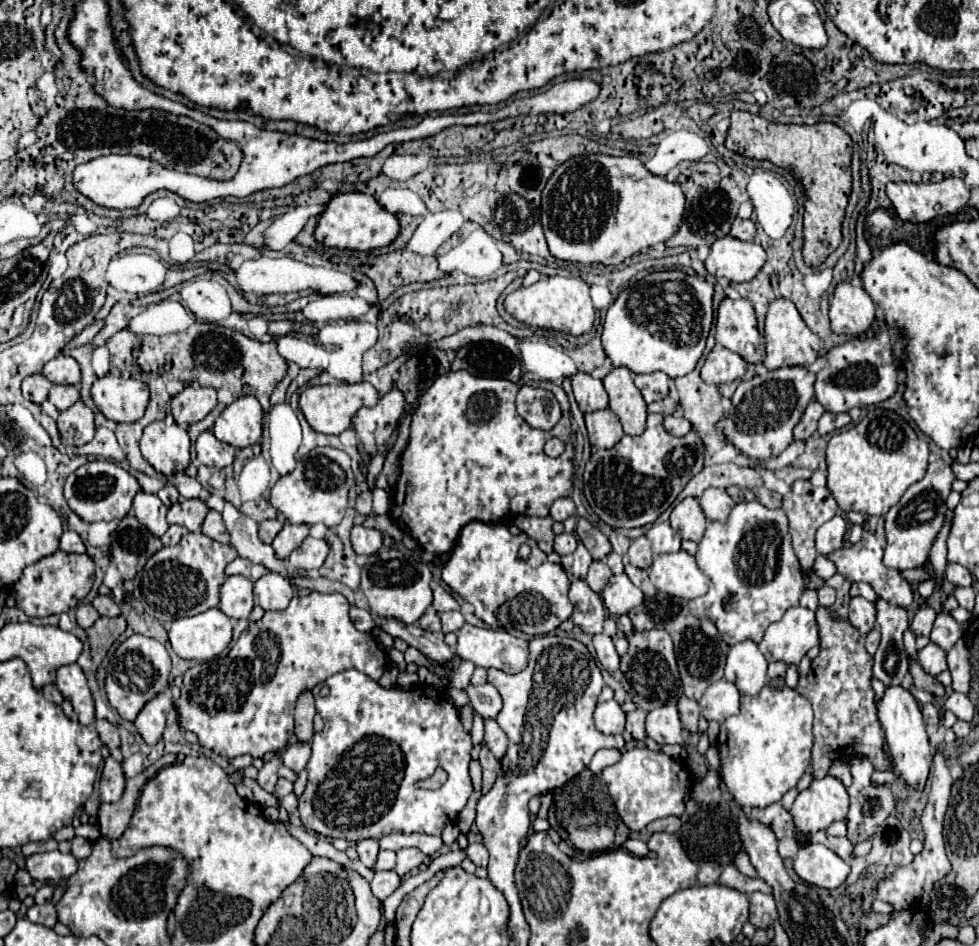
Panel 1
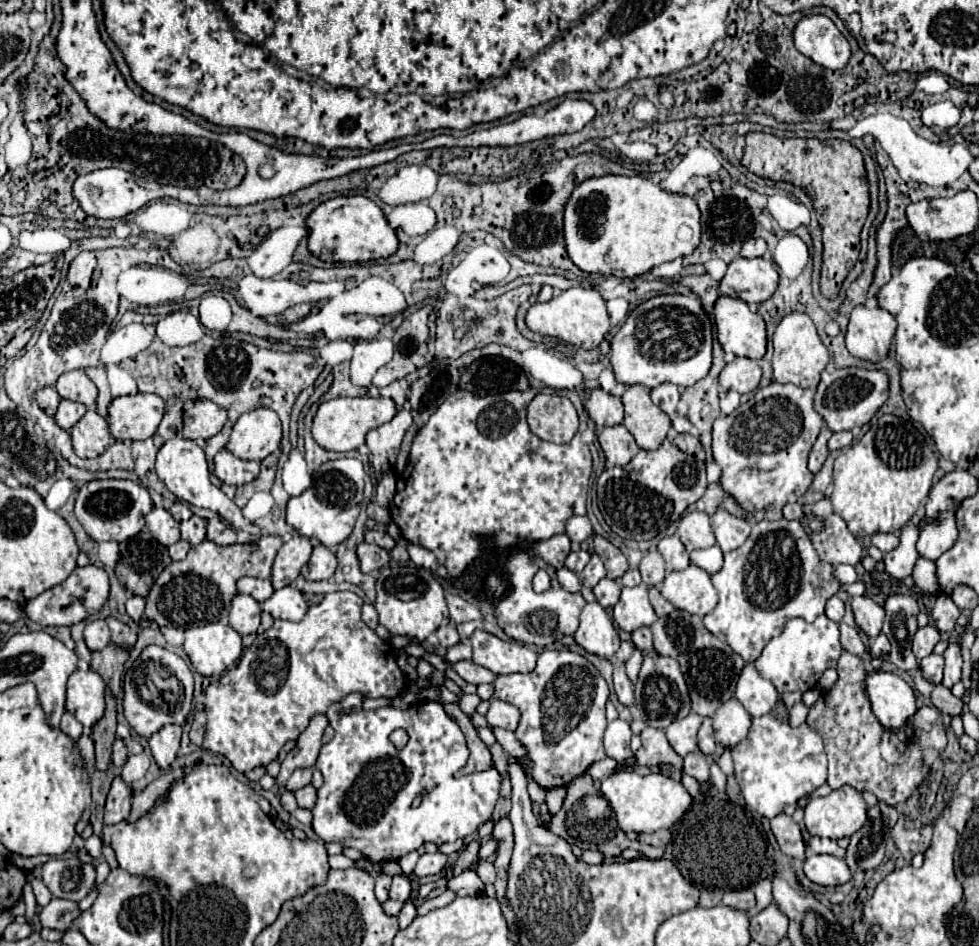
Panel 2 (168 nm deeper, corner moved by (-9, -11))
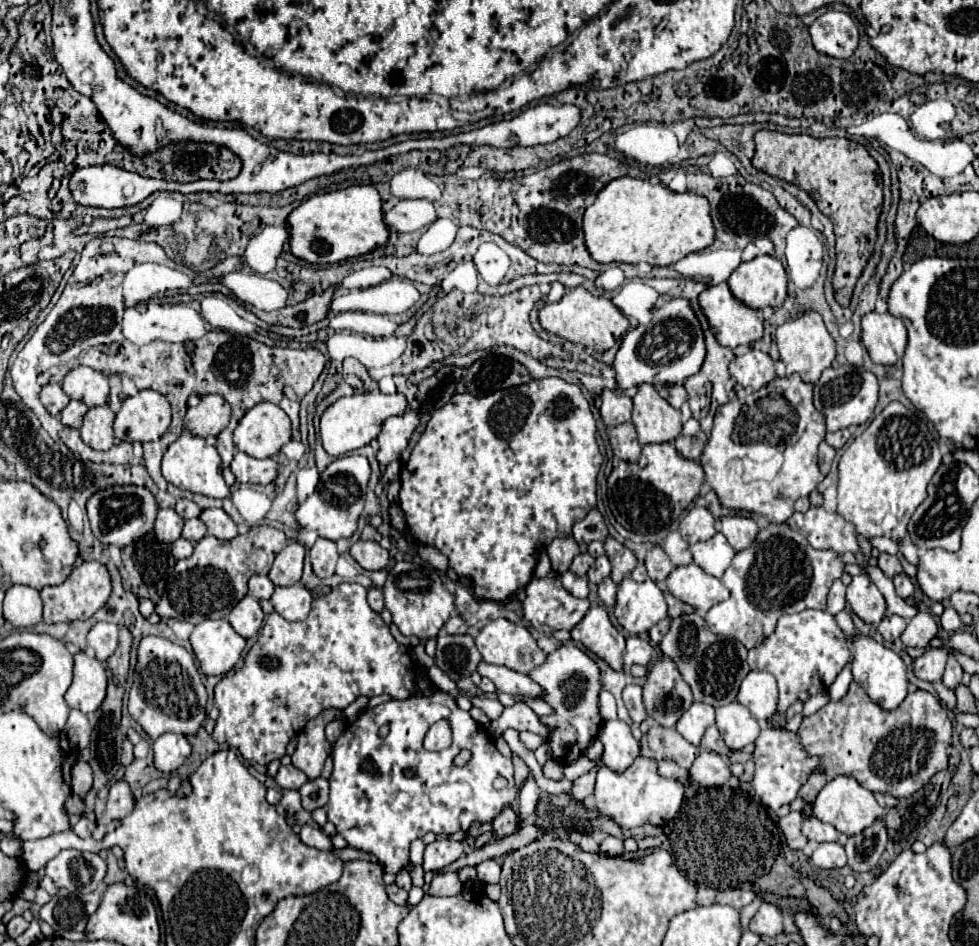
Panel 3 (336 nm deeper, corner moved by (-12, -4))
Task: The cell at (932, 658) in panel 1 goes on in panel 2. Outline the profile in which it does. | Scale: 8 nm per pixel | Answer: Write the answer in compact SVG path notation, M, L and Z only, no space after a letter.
M931 653L929 657L919 661L919 667L929 683L933 683L933 685L941 683L941 679L943 679L943 657L941 655Z

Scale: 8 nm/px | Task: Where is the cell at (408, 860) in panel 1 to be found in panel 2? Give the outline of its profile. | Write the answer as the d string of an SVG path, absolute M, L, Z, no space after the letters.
M425 853L425 855L419 857L419 861L417 861L413 873L415 873L417 877L437 875L437 873L445 867L445 863L447 863L447 855L443 855L443 853L433 853L433 855Z

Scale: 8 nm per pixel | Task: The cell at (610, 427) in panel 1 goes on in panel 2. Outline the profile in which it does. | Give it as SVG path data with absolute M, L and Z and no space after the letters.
M623 425L603 427L599 431L599 443L601 443L601 449L605 453L607 467L615 467L615 465L623 467L639 451L633 435Z

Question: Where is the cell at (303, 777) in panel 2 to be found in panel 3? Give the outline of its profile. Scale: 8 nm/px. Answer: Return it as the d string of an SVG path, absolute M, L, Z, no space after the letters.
M292 764L290 766L280 766L276 778L274 778L284 790L298 790L308 778L304 776L304 772L300 772L298 768L294 768Z

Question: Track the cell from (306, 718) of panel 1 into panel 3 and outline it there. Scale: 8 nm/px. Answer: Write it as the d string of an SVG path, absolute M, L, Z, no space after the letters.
M328 710L316 716L306 724L306 728L298 734L298 746L292 754L292 764L302 770L308 780L320 776L324 760L330 756L330 742L324 736L324 726L336 718L340 718L340 710Z

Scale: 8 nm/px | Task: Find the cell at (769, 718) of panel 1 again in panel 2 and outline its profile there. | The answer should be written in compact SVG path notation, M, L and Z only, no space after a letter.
M773 713L753 717L749 735L731 749L731 755L745 803L767 819L773 819L801 797L811 795L827 781L827 757L821 735L807 723L791 727L789 721L779 721Z

